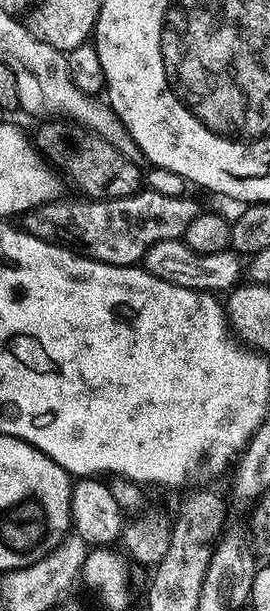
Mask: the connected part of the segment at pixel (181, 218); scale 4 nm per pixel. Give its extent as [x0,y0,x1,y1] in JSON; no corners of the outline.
[24,190,200,266]

